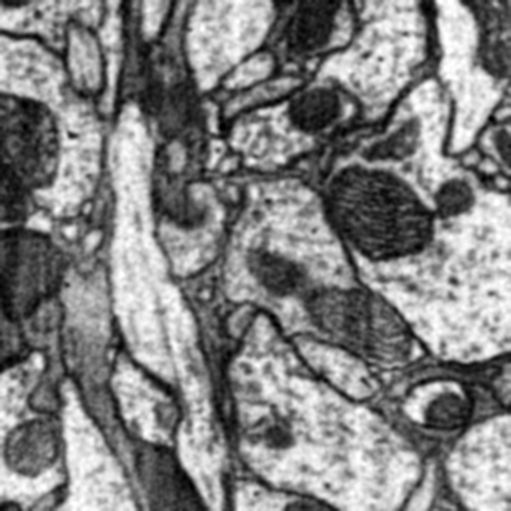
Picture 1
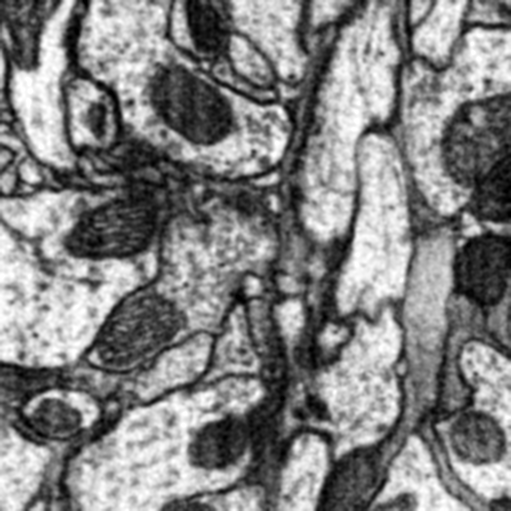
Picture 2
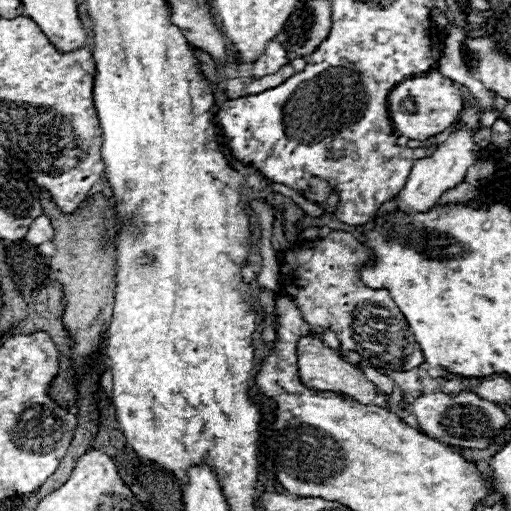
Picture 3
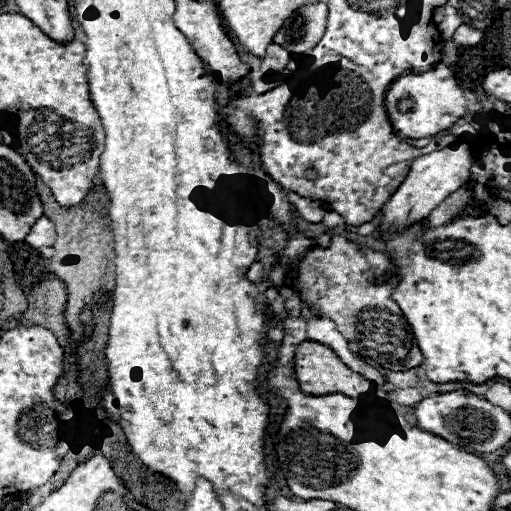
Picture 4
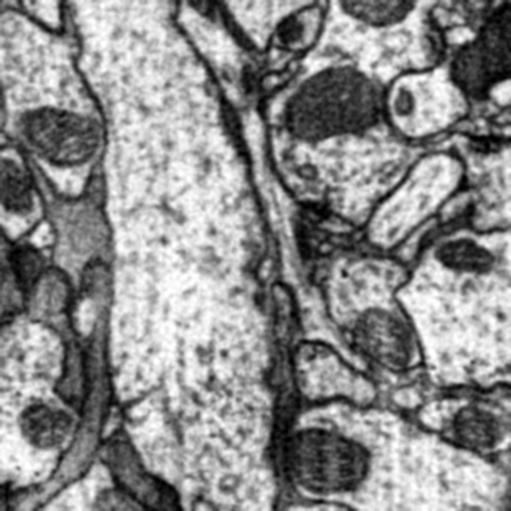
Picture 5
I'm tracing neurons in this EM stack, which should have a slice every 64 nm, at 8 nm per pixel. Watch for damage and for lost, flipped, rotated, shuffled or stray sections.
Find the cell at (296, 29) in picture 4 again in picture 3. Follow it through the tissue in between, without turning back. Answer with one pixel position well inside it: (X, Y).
(307, 28)

